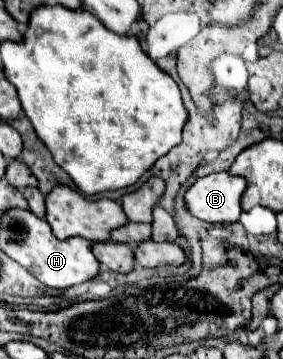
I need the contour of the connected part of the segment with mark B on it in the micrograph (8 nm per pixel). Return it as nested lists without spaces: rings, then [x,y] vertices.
[[[217,172],[197,178],[185,192],[187,210],[209,224],[233,224],[241,214],[241,196],[247,182],[229,172]]]

